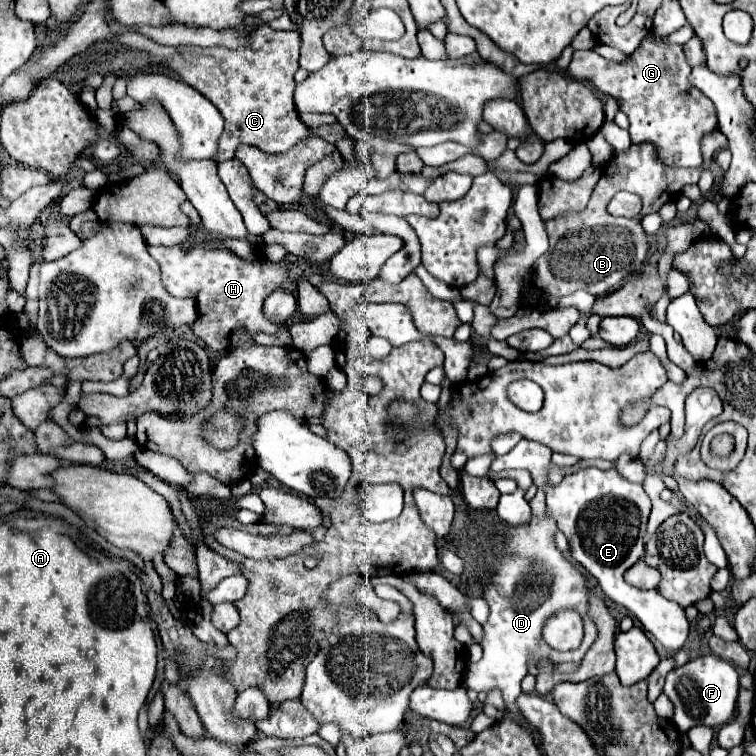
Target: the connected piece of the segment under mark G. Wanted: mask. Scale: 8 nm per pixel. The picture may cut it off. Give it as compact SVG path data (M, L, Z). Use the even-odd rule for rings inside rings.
M646 37L624 63L614 63L596 51L574 51L568 67L570 77L590 81L606 95L622 99L622 111L630 119L632 143L652 143L656 157L664 165L698 167L702 165L700 139L716 129L714 103L688 83L690 65L680 63L680 45L654 43Z

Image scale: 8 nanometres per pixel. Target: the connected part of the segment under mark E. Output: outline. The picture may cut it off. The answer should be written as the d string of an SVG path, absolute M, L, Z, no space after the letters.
M518 443L510 453L496 457L490 469L530 471L534 485L546 491L548 517L552 517L556 527L566 535L572 559L598 581L602 593L638 617L642 627L664 645L670 657L686 643L690 623L684 607L664 599L658 591L642 591L624 581L626 569L644 555L644 533L652 505L642 485L626 481L616 471L602 471L598 467L582 467L566 475L562 483L548 485L548 449L540 443Z

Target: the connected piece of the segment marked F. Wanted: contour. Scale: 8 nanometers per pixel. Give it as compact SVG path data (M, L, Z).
M716 655L696 657L696 659L690 659L684 667L668 673L664 691L674 703L674 723L682 733L686 733L694 725L722 727L728 721L732 721L736 715L738 673L732 663Z

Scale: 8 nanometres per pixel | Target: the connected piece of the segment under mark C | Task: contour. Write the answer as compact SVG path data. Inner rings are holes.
M262 25L250 39L252 45L244 49L180 47L180 53L166 63L190 87L210 99L226 119L216 161L234 159L234 151L242 143L254 145L264 153L284 153L312 135L310 127L294 111L294 73L298 71L300 35Z

